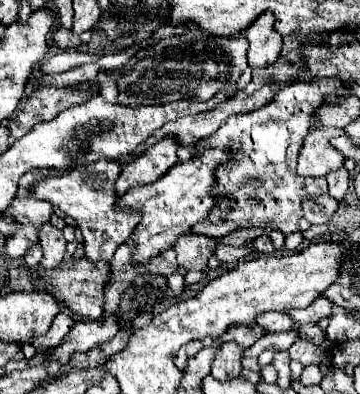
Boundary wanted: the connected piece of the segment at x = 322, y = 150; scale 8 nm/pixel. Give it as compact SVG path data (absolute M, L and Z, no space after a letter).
M328 128L310 130L302 142L298 156L300 176L326 176L330 170L338 170L344 156L330 144Z

